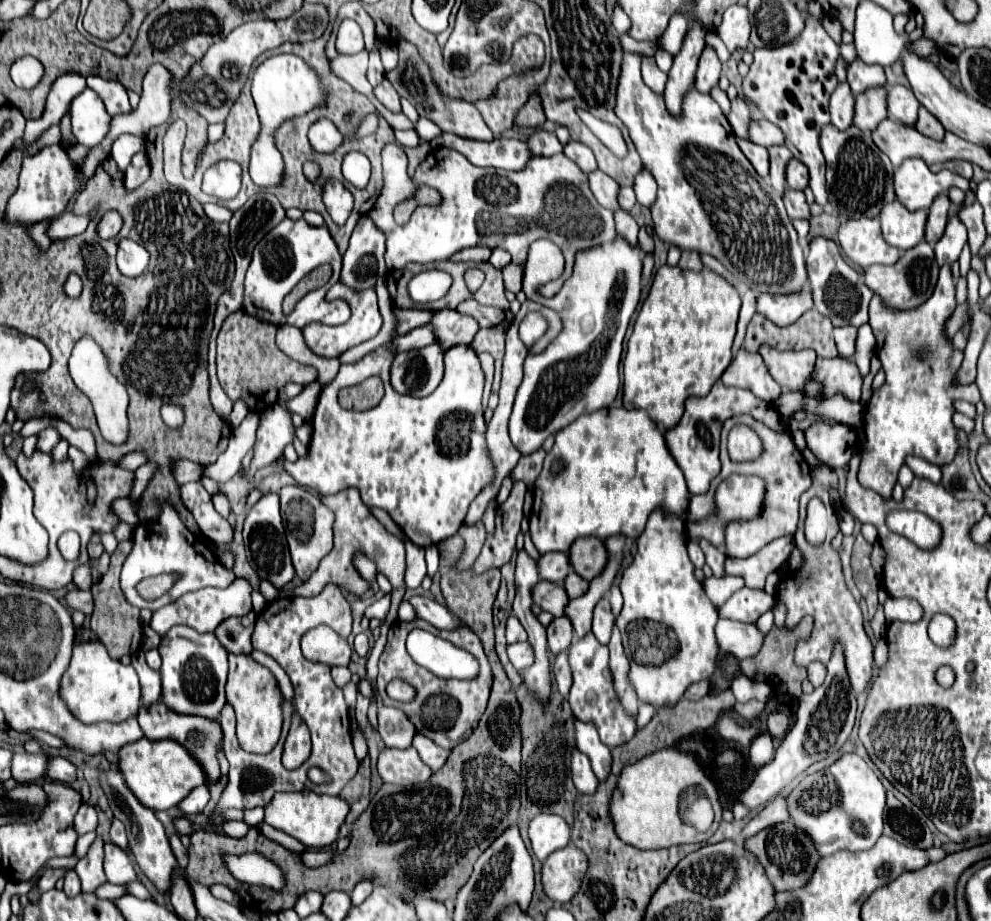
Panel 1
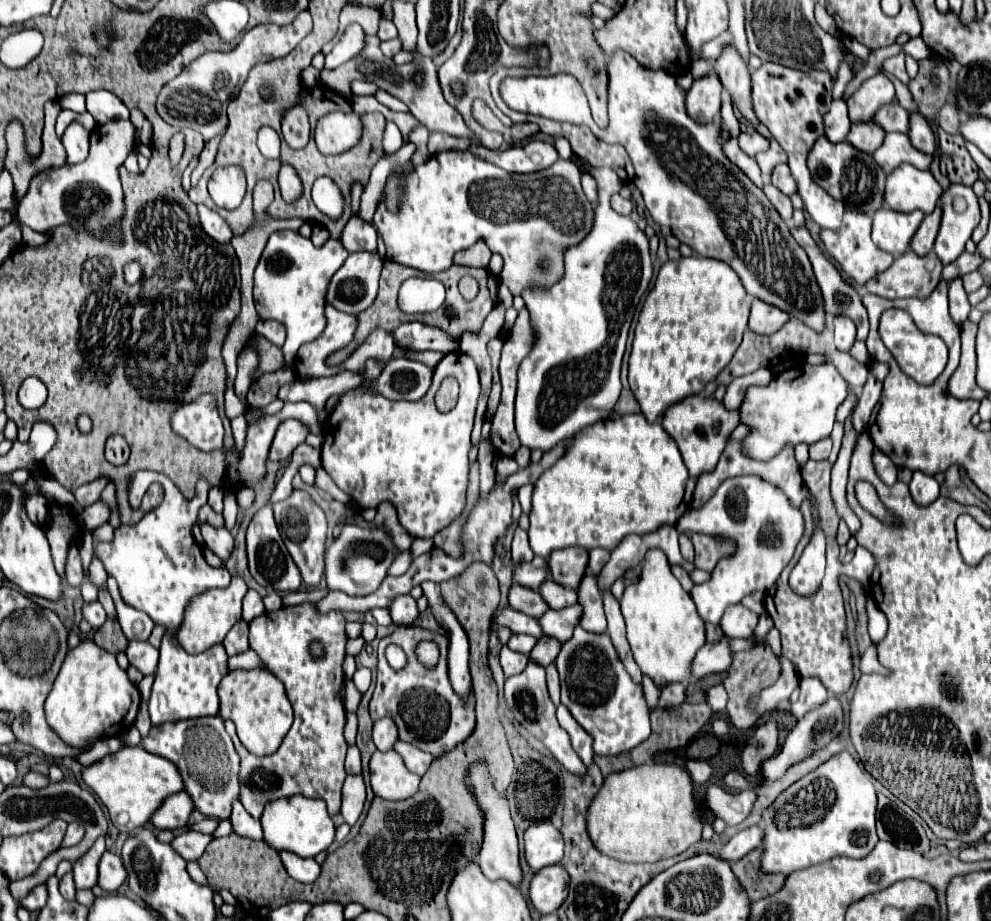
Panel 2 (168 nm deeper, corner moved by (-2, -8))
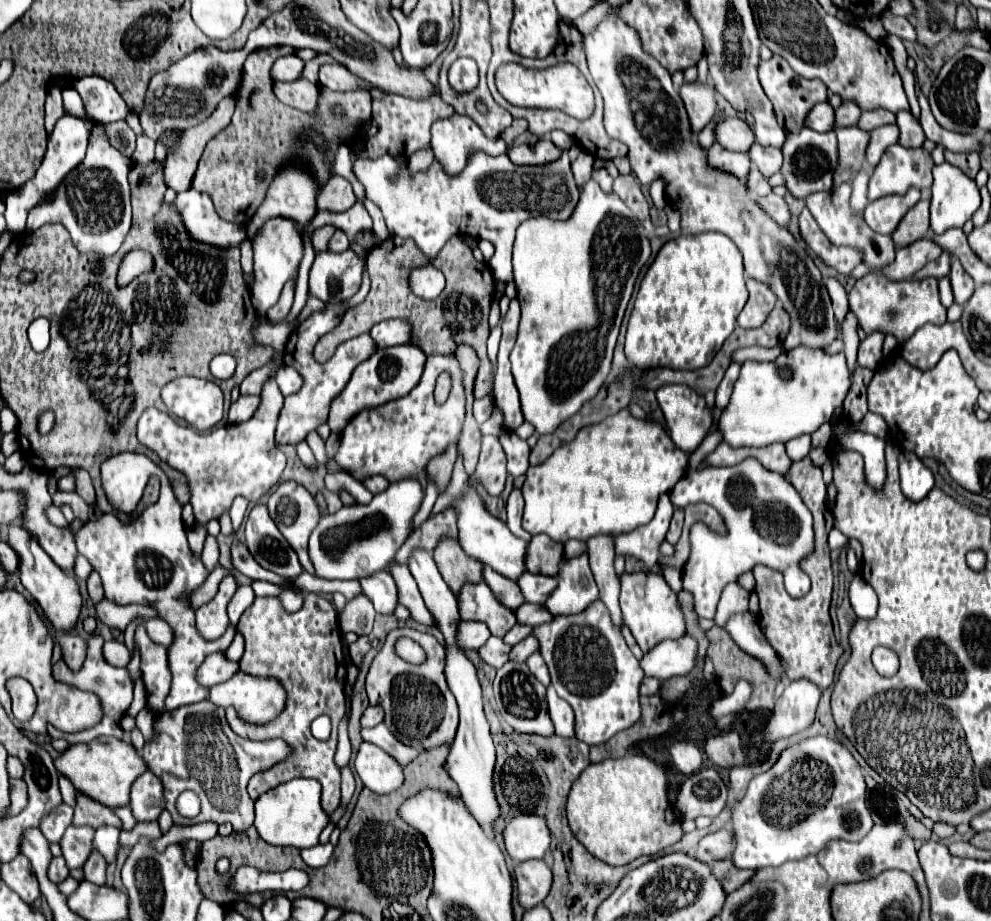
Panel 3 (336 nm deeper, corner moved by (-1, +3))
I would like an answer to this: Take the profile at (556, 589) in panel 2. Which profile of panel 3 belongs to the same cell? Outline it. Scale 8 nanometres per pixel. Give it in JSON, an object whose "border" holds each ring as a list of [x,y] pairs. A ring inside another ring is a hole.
{"border":[[[524,572],[524,576],[520,576],[516,584],[520,592],[524,592],[524,602],[530,602],[530,604],[544,604],[544,600],[556,588],[556,580],[552,576],[530,574],[530,572]]]}

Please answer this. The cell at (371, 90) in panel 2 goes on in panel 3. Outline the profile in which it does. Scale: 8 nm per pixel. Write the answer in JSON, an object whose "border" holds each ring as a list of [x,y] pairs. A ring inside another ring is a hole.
{"border":[[[319,55],[314,59],[305,62],[305,67],[301,77],[306,78],[307,80],[316,84],[316,76],[318,75],[320,66],[326,63],[332,64],[338,62],[336,62],[336,60],[334,60],[334,58],[332,58],[331,56]]]}

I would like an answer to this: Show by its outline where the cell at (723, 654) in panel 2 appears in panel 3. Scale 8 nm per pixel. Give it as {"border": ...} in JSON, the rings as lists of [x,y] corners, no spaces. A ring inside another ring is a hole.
{"border":[[[684,636],[680,640],[662,640],[660,644],[656,644],[656,648],[652,648],[652,652],[646,652],[640,660],[640,668],[644,670],[644,674],[648,678],[656,678],[656,680],[684,676],[694,666],[696,666],[696,640],[692,640],[690,636]]]}

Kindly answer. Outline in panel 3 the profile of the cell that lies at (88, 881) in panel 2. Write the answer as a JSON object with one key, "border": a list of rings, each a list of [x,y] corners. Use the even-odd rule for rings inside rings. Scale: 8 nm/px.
{"border":[[[70,826],[64,832],[60,848],[68,868],[82,868],[84,860],[92,852],[92,838],[94,838],[94,828],[88,826]]]}

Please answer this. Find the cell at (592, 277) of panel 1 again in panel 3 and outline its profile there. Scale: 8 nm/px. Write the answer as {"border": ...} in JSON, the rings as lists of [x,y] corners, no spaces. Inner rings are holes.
{"border":[[[594,180],[584,184],[580,200],[568,220],[536,216],[518,226],[512,266],[522,320],[510,360],[524,418],[538,434],[554,432],[564,420],[574,416],[586,400],[592,400],[606,382],[626,304],[638,272],[648,258],[650,242],[638,218],[614,192],[606,194]]]}

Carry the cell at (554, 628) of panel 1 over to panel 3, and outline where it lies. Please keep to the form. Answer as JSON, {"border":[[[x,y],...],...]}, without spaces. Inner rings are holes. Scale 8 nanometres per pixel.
{"border":[[[528,636],[524,638],[520,644],[512,646],[512,652],[510,652],[510,660],[512,662],[526,662],[526,658],[536,652],[536,638],[534,636]]]}

